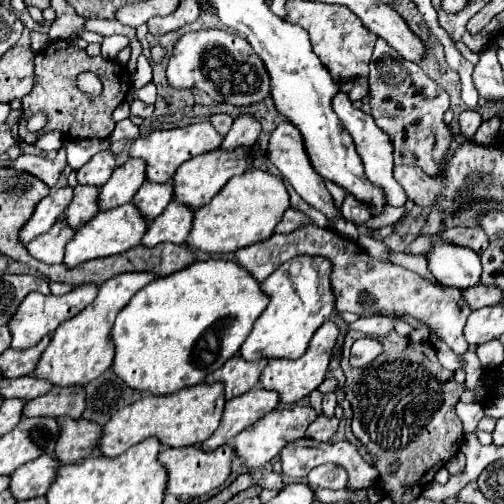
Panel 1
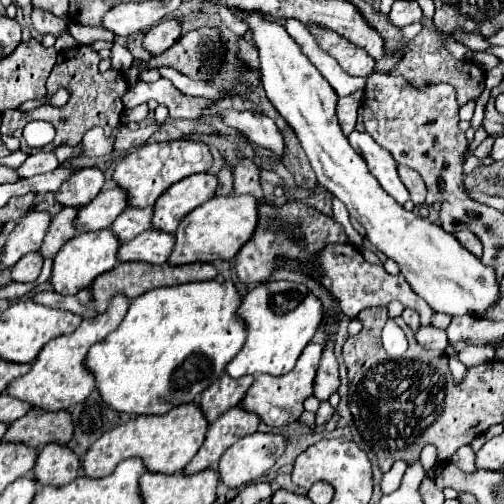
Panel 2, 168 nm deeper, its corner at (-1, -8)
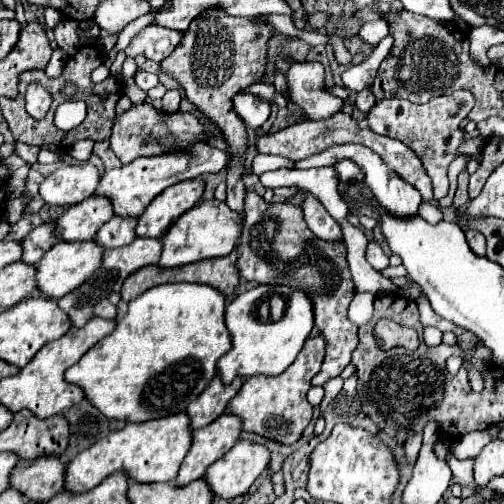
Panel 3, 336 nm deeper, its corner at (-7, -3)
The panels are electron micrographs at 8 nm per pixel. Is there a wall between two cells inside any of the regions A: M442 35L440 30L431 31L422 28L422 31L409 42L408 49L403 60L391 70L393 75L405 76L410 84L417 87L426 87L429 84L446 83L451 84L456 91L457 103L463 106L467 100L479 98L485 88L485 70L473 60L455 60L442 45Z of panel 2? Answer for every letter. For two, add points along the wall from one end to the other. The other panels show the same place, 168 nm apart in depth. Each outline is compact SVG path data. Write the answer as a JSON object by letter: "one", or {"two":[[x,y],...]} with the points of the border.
{"A":"one"}

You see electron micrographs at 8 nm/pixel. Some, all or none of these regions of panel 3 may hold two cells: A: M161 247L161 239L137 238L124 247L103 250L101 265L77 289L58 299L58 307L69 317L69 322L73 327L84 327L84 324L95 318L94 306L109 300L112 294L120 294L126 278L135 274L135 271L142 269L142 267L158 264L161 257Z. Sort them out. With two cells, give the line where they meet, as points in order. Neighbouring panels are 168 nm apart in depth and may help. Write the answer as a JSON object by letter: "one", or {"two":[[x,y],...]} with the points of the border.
{"A":"one"}

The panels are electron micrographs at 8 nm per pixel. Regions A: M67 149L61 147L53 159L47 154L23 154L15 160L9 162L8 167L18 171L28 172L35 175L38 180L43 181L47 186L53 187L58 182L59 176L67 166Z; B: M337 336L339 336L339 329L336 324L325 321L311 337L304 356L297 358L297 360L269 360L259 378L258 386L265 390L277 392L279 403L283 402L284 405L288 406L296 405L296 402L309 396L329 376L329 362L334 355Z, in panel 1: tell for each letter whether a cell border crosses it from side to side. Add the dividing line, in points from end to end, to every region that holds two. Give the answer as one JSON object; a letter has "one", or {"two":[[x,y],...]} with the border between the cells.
{"A":"one","B":"one"}

